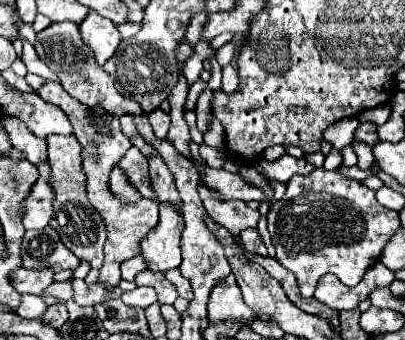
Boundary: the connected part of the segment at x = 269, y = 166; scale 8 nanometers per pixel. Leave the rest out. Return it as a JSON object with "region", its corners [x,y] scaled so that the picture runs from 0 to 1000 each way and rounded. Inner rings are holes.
{"region":[[[696,456],[681,474],[657,474],[657,468],[642,462],[642,468],[627,474],[627,497],[642,515],[652,515],[657,526],[677,526],[677,532],[691,532],[691,538],[711,538],[721,515],[731,515],[731,509],[765,515],[780,491],[765,485],[751,468],[726,468],[716,456]]]}

